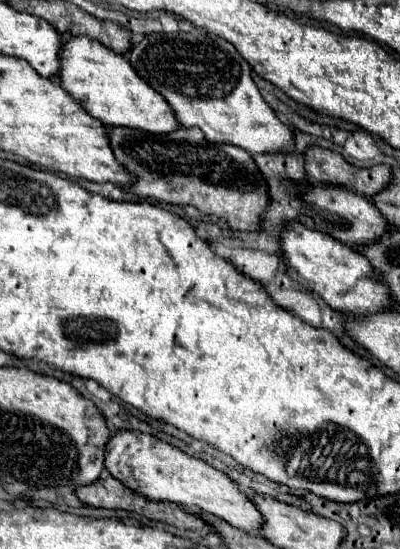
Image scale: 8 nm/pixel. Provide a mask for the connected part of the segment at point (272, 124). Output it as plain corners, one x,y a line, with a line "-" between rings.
152,32
132,46
128,62
144,82
164,96
182,128
200,128
206,140
234,144
250,154
294,150
290,126
278,120
264,102
250,78
250,64
224,38
194,32

